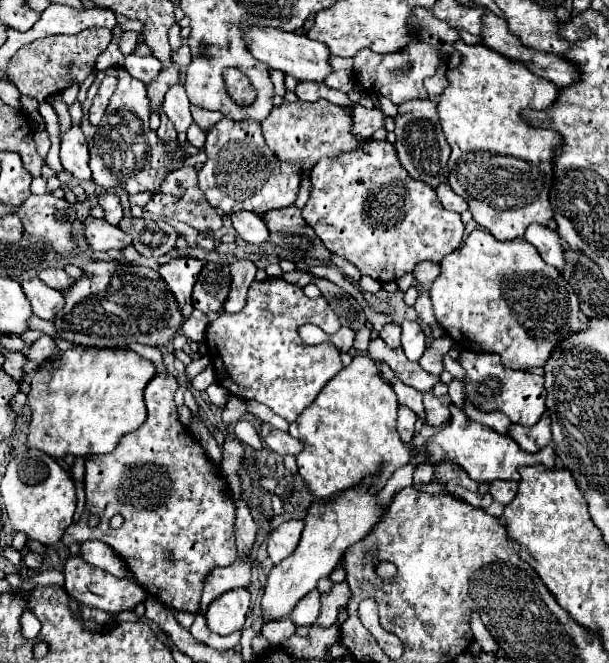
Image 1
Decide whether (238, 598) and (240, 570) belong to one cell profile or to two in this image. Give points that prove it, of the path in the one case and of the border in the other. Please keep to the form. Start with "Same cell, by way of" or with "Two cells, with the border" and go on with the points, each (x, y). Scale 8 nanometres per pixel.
Two cells, with the border (204, 614), (207, 612), (207, 607), (210, 607), (213, 599), (218, 599), (223, 593), (231, 591), (231, 589), (247, 588)

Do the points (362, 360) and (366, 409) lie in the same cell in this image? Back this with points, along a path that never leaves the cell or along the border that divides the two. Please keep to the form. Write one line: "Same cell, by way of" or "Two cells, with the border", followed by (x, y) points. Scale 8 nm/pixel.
Same cell, by way of (367, 375), (361, 408)

